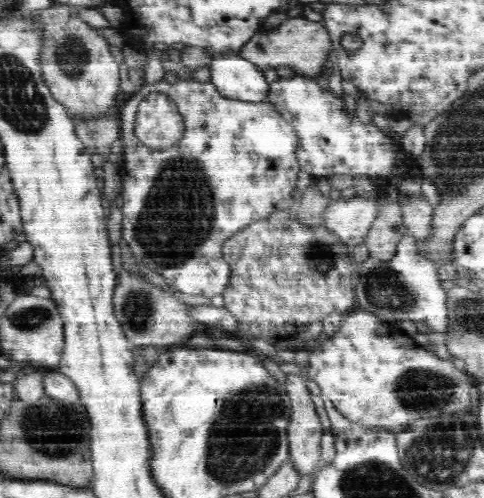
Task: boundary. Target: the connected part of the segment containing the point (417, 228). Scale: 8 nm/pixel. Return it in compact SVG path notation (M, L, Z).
M399 193L398 205L402 211L402 220L408 233L419 241L430 238L432 228L432 205L413 195Z

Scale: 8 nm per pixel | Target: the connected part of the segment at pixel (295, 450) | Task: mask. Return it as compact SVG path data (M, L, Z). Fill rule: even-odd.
M289 374L286 377L284 387L287 390L289 399L291 400L290 422L288 427L288 442L289 442L289 458L294 463L296 471L300 473L300 478L303 476L312 476L317 474L323 465L320 456L320 438L323 434L320 419L316 413L312 395L305 385L304 378L300 375Z

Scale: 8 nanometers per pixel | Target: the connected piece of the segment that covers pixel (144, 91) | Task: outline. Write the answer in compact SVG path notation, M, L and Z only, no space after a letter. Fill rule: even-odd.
M178 80L176 84L171 84L168 81L156 82L156 84L145 84L140 87L124 106L124 110L120 113L121 119L121 140L123 142L123 162L120 168L120 176L122 176L123 205L123 238L124 242L131 248L135 260L140 260L146 268L150 268L152 272L161 274L167 284L175 290L184 292L184 294L203 294L208 298L212 298L217 294L223 294L224 289L229 284L230 265L222 257L222 246L228 238L232 238L234 234L251 225L254 221L259 221L268 218L270 214L284 209L295 209L297 203L292 199L292 191L296 188L298 173L300 172L299 162L296 156L296 149L299 141L297 134L294 132L294 127L286 121L275 109L272 104L266 100L253 104L252 102L244 102L237 99L230 99L221 96L216 90L216 86L209 81ZM161 92L166 94L176 105L180 115L184 118L184 136L178 144L170 148L156 151L144 145L136 136L134 126L139 112L140 104L147 98L149 93Z

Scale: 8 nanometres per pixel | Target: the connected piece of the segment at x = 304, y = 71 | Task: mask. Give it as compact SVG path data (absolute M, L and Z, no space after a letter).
M293 17L278 28L258 31L237 53L252 62L258 69L275 69L289 66L295 76L317 78L331 54L331 39L322 22L310 21L303 17Z

